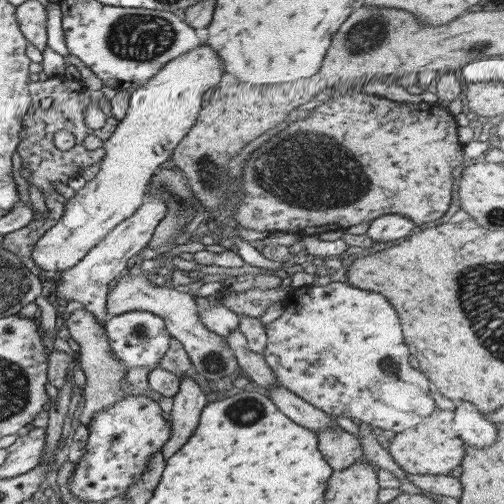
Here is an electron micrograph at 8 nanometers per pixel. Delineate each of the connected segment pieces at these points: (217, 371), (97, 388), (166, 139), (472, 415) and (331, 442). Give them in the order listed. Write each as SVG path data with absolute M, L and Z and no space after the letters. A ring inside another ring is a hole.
M147 269L141 274L127 274L121 277L106 295L105 309L107 317L132 311L144 311L159 316L163 320L169 337L177 339L183 345L193 369L207 380L219 380L234 374L239 368L233 349L227 345L225 337L210 332L199 319L196 302L192 296L178 292L172 286L154 284L149 279Z
M79 308L79 310L71 312L71 315L63 325L63 329L79 346L77 362L83 371L86 382L83 386L83 408L78 420L81 425L87 427L93 414L101 412L101 410L113 406L115 402L119 402L119 400L134 394L133 391L129 391L129 387L123 381L127 370L125 370L120 360L116 360L111 347L109 347L109 341L107 341L107 335L105 335L105 322L98 322L93 314L90 314L84 308Z
M199 44L185 54L179 54L177 58L171 58L157 74L153 74L141 89L135 89L128 100L125 116L118 121L115 130L109 138L102 142L104 150L103 158L98 163L97 174L84 186L66 199L64 211L59 220L49 227L35 242L31 250L32 261L47 272L61 272L79 262L87 254L91 247L105 238L109 230L113 230L123 219L129 218L143 200L143 194L148 188L150 178L162 164L170 162L169 156L179 141L193 126L195 118L201 108L203 94L213 88L221 78L221 66L215 54L205 48L205 44Z
M459 401L453 414L455 416L451 418L452 429L465 446L487 448L497 439L496 424L487 420L475 405Z
M336 424L327 431L315 431L317 448L323 455L325 462L332 470L343 470L355 462L360 462L360 440L341 430Z

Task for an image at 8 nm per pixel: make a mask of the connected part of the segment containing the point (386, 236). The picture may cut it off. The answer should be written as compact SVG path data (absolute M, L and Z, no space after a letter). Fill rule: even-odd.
M387 214L373 220L369 223L365 234L372 242L377 242L379 245L397 242L399 238L405 238L413 228L411 222L407 222L403 216L397 216L397 214Z

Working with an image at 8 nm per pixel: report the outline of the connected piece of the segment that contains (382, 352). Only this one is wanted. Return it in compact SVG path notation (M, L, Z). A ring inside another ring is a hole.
M330 282L325 286L312 287L300 283L282 301L283 314L270 324L264 325L266 345L260 355L275 373L277 384L295 393L329 417L357 418L371 427L392 433L401 433L420 424L436 409L431 384L417 368L409 365L409 351L403 344L401 326L397 322L393 306L375 292L367 292L347 282Z

